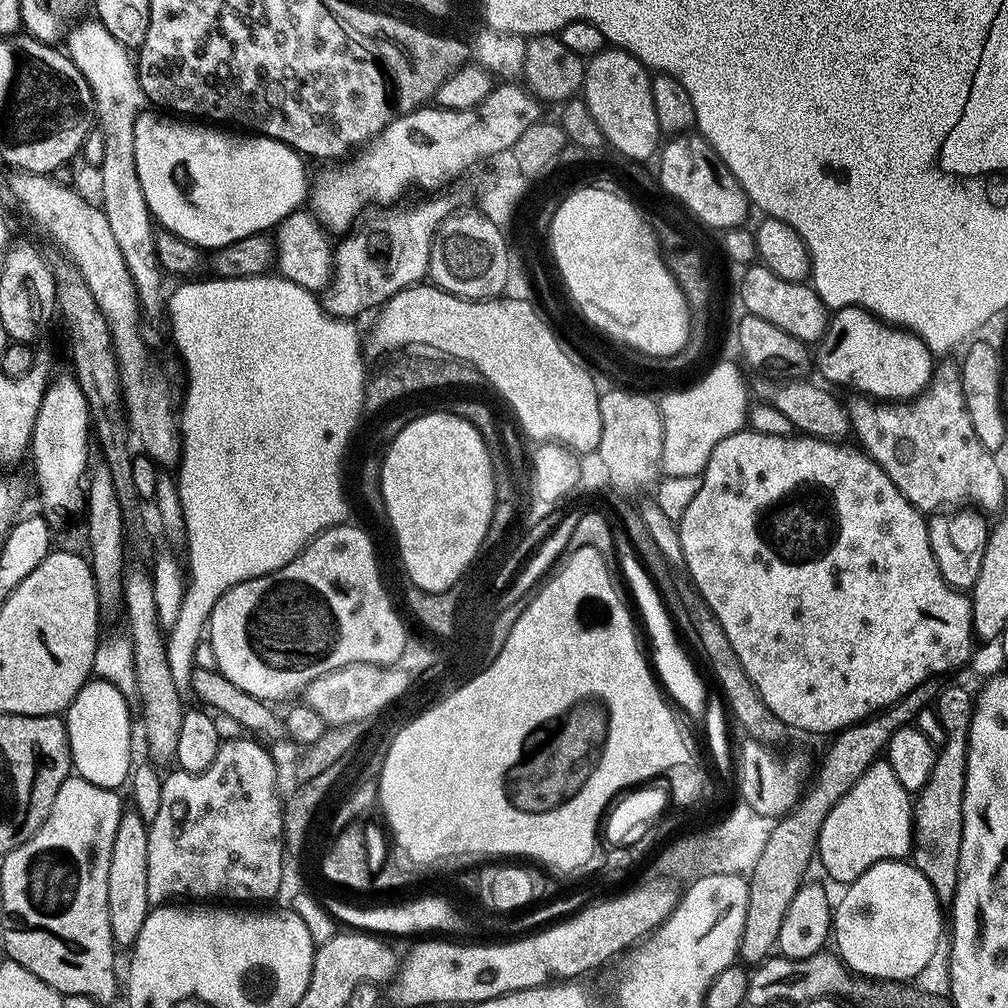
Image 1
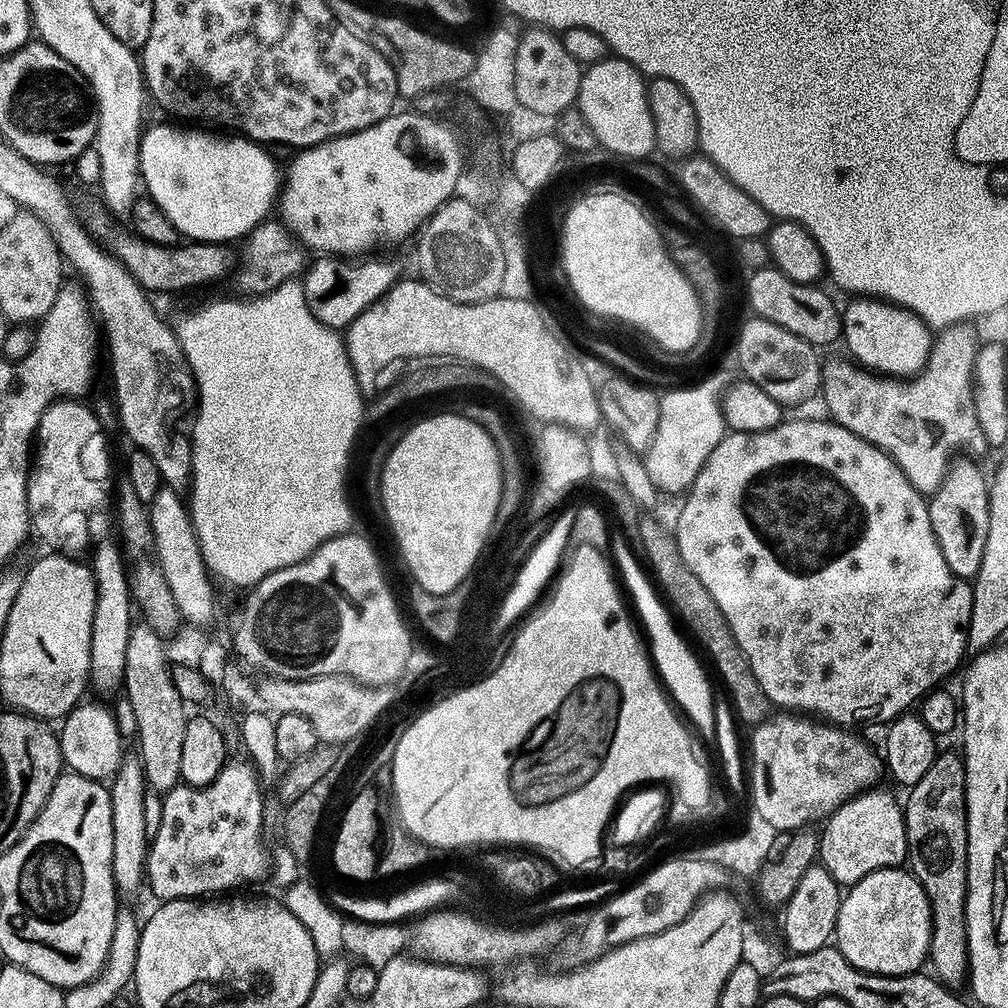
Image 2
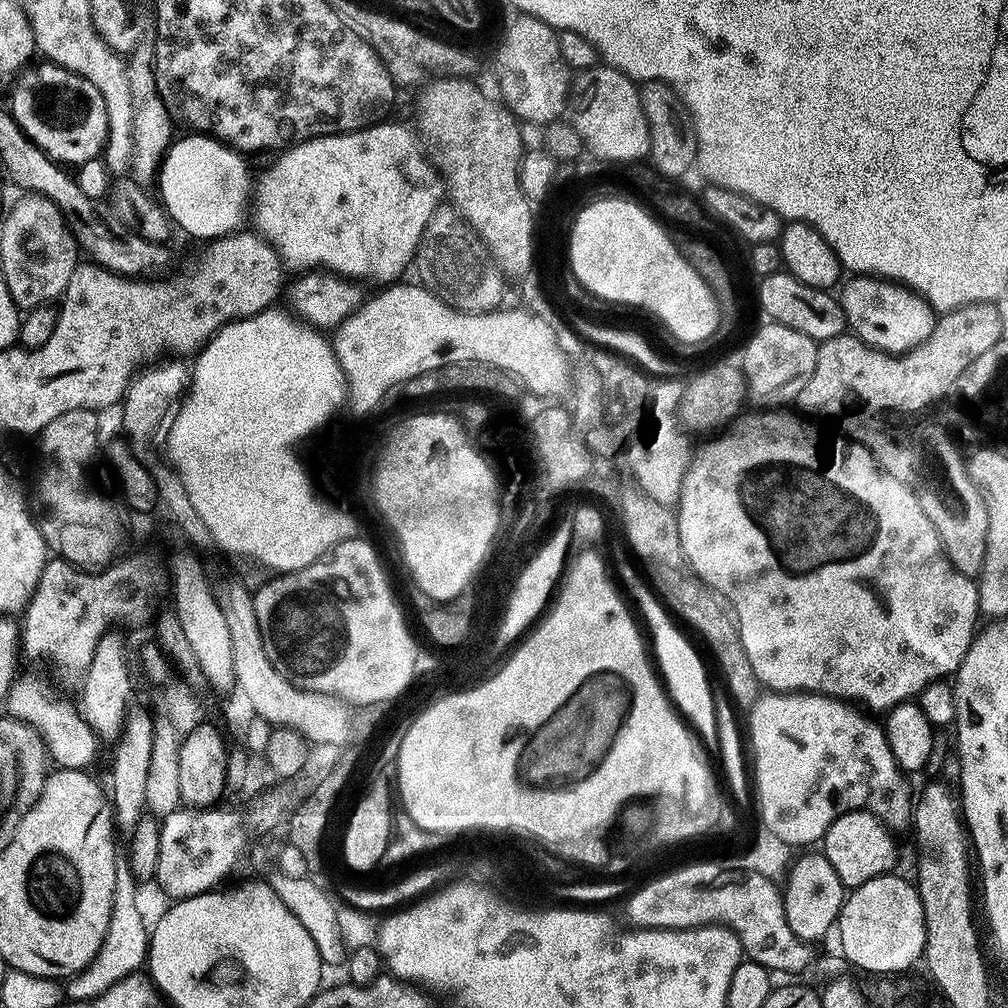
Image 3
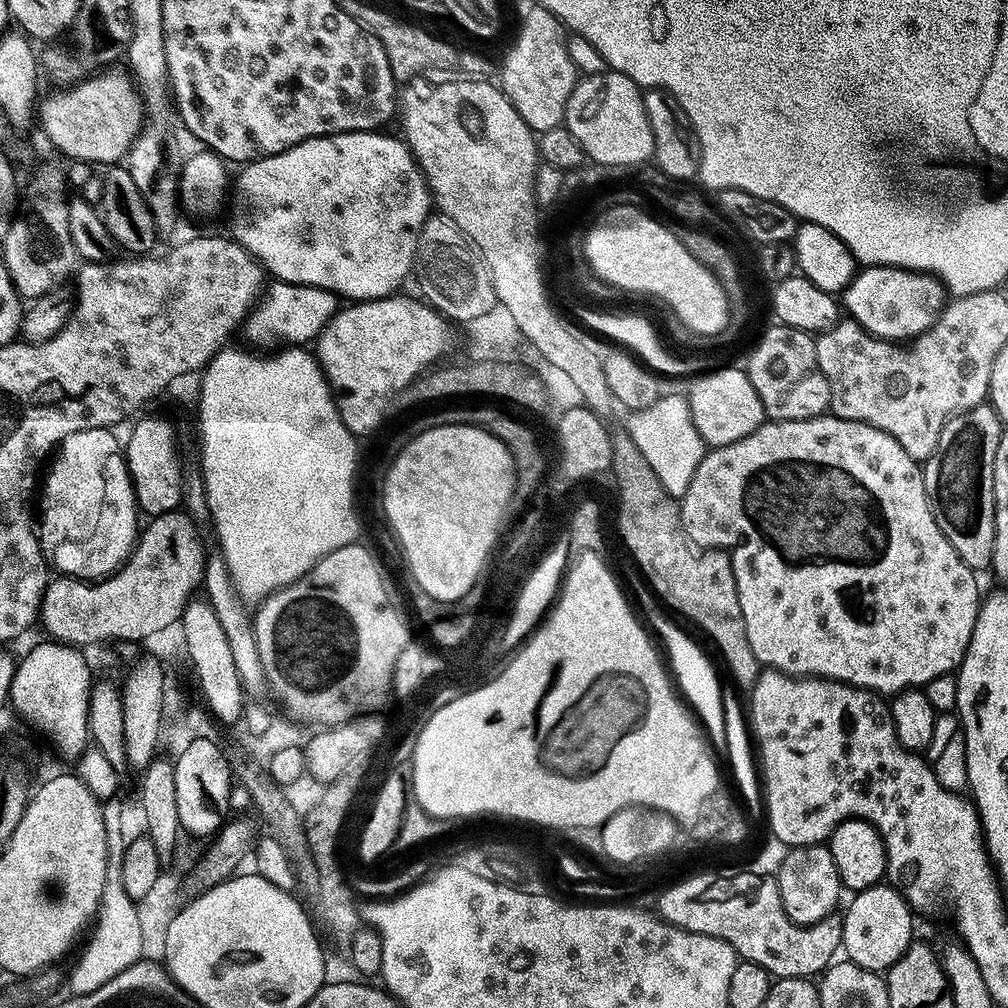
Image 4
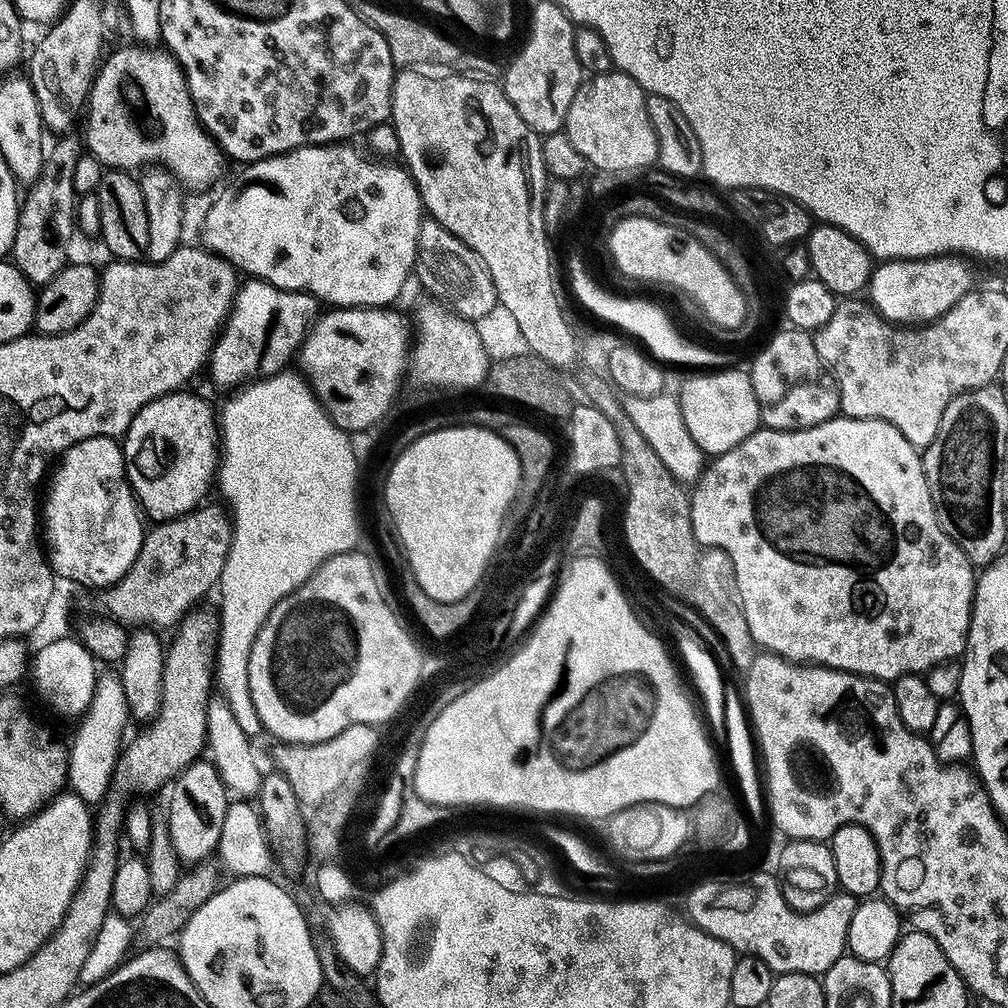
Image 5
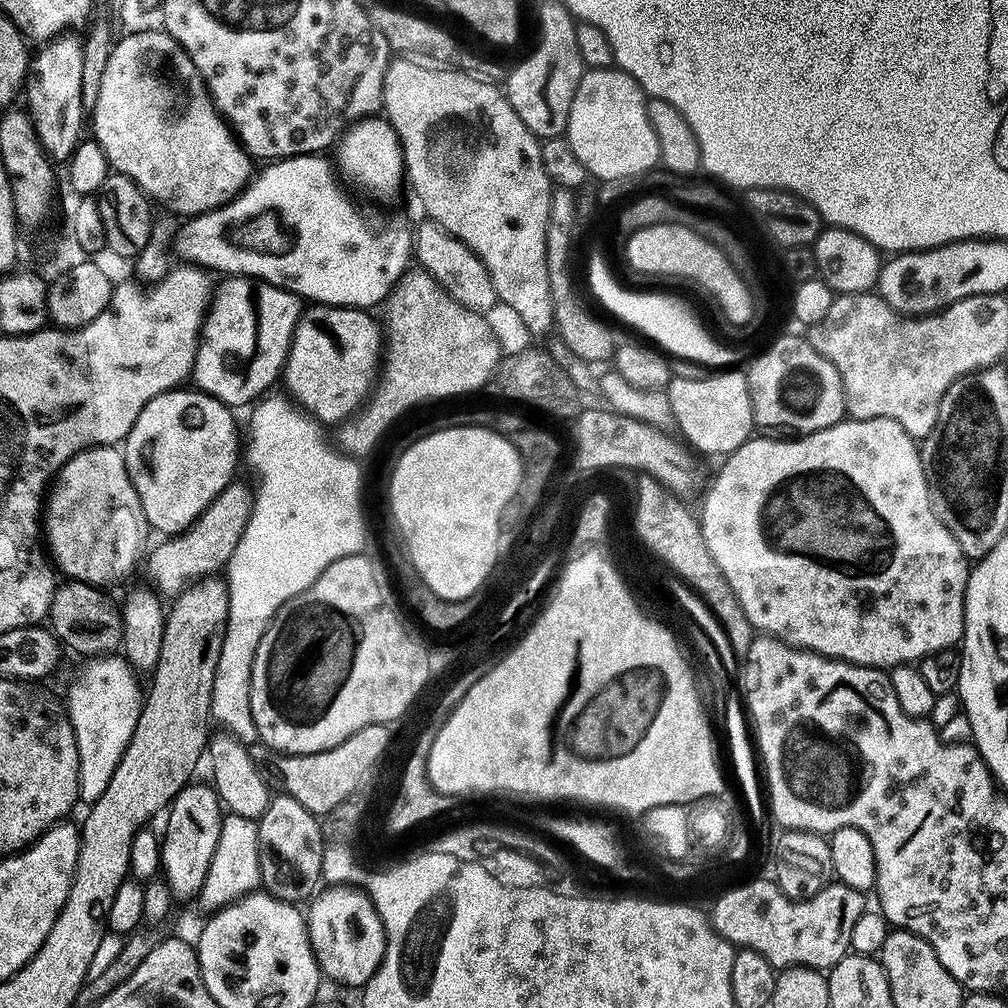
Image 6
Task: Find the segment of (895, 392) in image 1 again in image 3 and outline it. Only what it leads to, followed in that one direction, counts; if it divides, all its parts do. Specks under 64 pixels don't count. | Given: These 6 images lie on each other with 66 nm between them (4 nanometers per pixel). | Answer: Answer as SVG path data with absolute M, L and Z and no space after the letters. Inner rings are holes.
M856 274L848 279L843 281L839 289L838 299L847 327L863 344L868 344L877 352L899 357L901 354L915 353L920 344L930 338L938 313L919 292L875 276Z

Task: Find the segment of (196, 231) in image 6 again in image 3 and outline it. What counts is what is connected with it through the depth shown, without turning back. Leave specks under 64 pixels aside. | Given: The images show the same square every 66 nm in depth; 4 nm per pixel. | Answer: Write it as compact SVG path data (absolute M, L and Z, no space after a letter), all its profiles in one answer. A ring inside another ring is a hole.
M388 123L372 124L368 128L360 128L357 132L340 132L336 136L319 136L313 140L301 140L291 145L287 150L281 151L277 155L280 157L261 176L259 173L254 184L254 199L250 204L250 224L252 220L251 227L276 251L289 269L297 268L297 273L300 274L313 270L334 272L337 276L351 278L357 282L377 280L380 286L388 286L399 281L403 277L400 275L407 268L409 271L410 265L416 259L416 247L422 238L422 230L426 230L430 218L436 213L437 208L441 207L443 200L440 199L445 199L446 180L441 169L430 159L425 145L421 143L413 129L412 133L404 124Z

